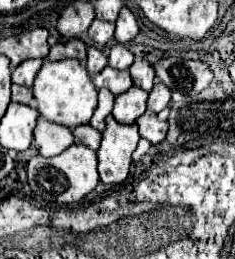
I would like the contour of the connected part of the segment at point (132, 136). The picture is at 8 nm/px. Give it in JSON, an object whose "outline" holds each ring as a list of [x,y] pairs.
{"outline":[[[112,115],[106,117],[102,145],[98,149],[98,173],[102,183],[118,185],[128,177],[132,153],[140,141],[138,125],[122,125]]]}

